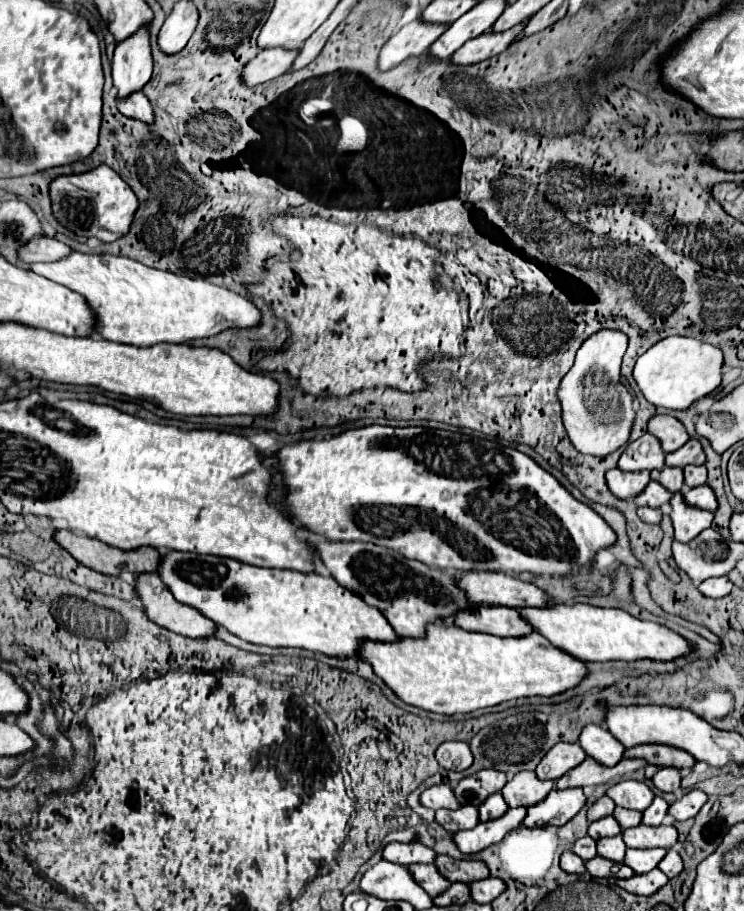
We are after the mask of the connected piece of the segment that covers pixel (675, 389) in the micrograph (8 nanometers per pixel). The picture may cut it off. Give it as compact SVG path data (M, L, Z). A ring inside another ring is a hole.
M668 336L654 346L650 346L634 366L634 380L644 394L644 398L658 406L670 410L684 410L698 398L710 394L720 386L722 380L722 352L720 348L686 336Z

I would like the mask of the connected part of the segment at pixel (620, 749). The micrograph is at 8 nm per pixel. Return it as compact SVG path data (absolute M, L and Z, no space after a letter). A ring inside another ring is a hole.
M588 724L582 730L578 742L588 756L600 760L600 764L604 766L616 766L626 750L624 744L620 744L620 740L614 740L612 734L598 724Z

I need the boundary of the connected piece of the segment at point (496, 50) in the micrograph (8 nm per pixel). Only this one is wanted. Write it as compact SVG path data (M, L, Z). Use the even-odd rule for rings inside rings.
M528 20L516 24L514 28L510 28L506 32L488 30L476 38L468 40L468 44L464 44L464 48L460 48L456 54L452 54L450 60L456 64L476 64L480 60L492 58L492 56L504 52L522 34L526 24L528 24Z

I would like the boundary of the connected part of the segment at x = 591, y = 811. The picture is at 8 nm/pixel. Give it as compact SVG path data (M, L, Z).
M602 796L592 808L588 808L588 822L594 822L598 818L604 818L608 814L612 814L616 808L616 804L610 800L610 796Z

